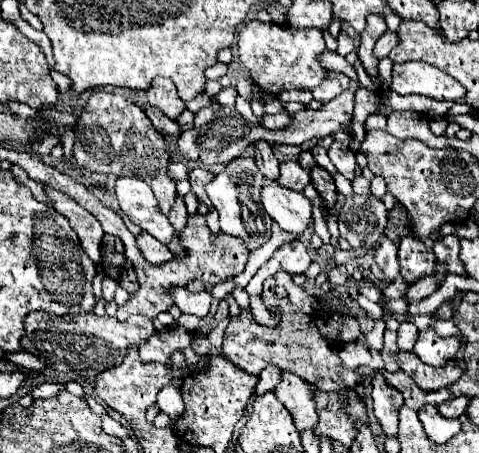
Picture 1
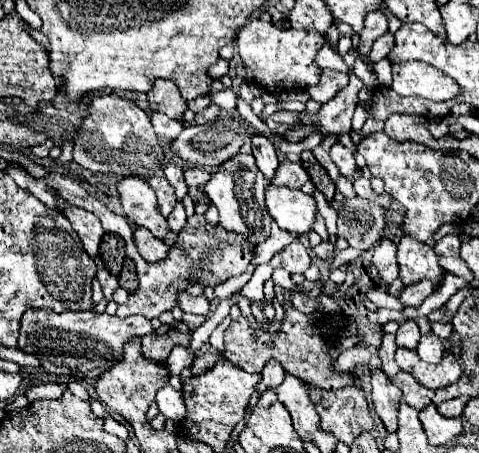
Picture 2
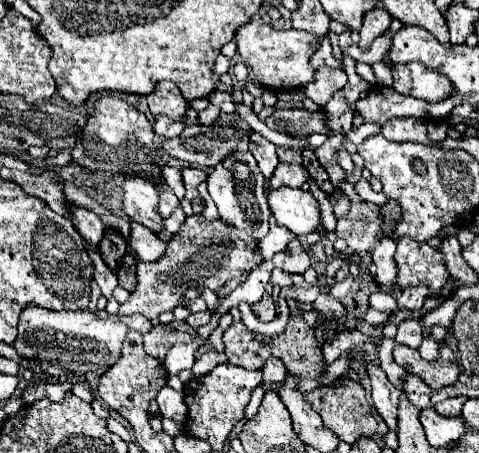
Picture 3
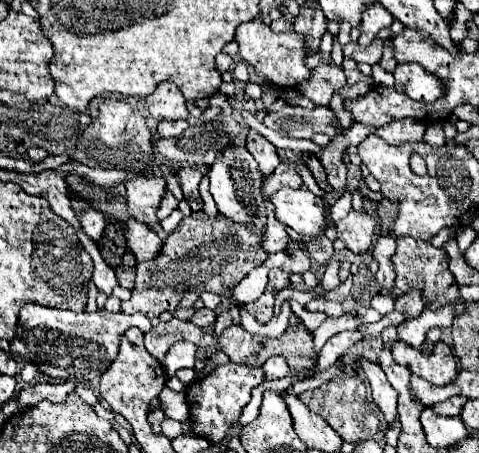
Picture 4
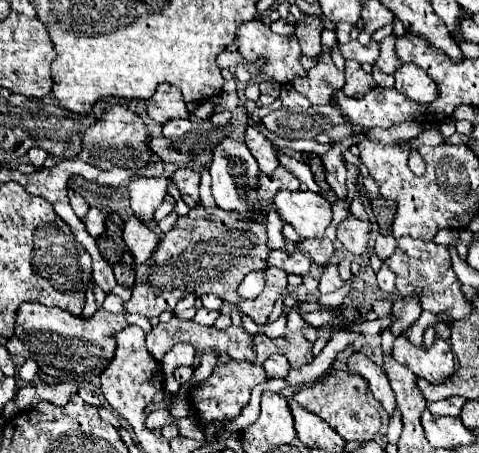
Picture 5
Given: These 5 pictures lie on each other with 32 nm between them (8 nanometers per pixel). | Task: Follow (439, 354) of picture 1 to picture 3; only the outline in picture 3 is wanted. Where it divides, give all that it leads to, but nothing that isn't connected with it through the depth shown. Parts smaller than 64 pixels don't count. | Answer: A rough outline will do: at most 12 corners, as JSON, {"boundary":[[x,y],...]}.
{"boundary":[[424,336],[418,352],[424,360],[436,360],[440,342]]}

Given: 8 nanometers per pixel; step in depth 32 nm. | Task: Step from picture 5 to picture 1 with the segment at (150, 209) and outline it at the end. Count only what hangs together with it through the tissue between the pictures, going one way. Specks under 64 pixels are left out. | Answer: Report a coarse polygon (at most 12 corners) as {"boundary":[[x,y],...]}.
{"boundary":[[118,178],[124,214],[162,244],[178,232],[140,178]]}

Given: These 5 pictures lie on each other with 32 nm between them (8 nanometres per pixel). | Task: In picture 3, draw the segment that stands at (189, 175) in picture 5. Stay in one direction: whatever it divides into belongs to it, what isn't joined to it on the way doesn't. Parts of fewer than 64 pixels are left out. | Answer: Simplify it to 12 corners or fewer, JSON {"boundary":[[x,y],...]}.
{"boundary":[[184,168],[182,178],[186,198],[194,212],[202,214],[206,202],[198,192],[198,184],[208,180],[208,174],[198,168]]}

